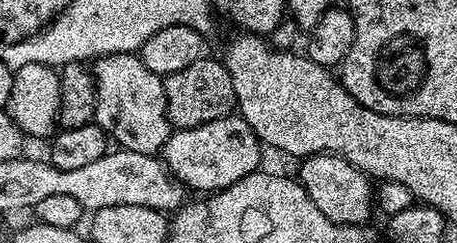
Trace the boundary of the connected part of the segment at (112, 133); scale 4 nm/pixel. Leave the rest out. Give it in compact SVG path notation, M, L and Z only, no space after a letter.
M108 54L105 58L95 59L94 81L95 125L102 127L109 139L121 150L159 155L168 137L174 133L166 112L164 78L150 72L144 59L136 54Z

